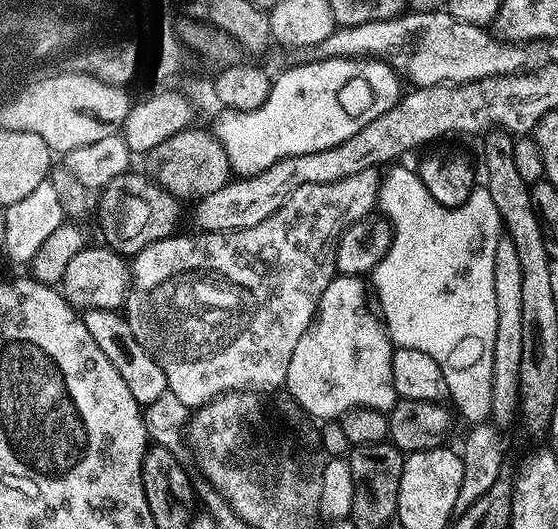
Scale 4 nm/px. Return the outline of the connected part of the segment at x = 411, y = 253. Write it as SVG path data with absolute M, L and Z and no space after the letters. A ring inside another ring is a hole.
M399 163L388 168L382 174L377 209L378 212L384 213L380 214L386 218L391 226L391 246L381 259L381 263L377 263L377 267L371 270L369 280L371 280L372 287L375 288L375 297L379 300L380 310L378 309L378 312L381 314L381 321L385 326L387 336L389 336L392 345L400 349L425 351L425 355L429 355L429 359L433 359L433 363L437 363L437 367L441 367L441 375L445 375L445 383L447 384L447 397L450 404L457 410L459 417L463 416L467 423L486 422L492 416L490 392L493 390L493 347L494 335L497 331L497 307L494 303L494 255L496 247L501 242L500 217L491 194L485 187L476 187L464 205L456 209L446 209L435 202L433 195L429 195L425 183L421 183L419 174L414 168L406 169L403 163Z

